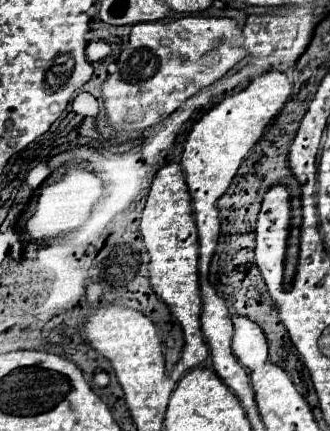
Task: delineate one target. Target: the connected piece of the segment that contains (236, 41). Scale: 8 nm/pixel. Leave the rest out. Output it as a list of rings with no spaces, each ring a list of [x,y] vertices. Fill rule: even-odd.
[[[186,16],[172,22],[144,22],[136,24],[130,30],[128,48],[120,54],[116,66],[118,70],[106,78],[102,84],[102,100],[106,122],[120,130],[144,130],[154,124],[166,120],[172,112],[176,112],[190,96],[200,92],[202,88],[220,80],[228,70],[232,70],[244,56],[244,36],[232,18],[200,18]]]

